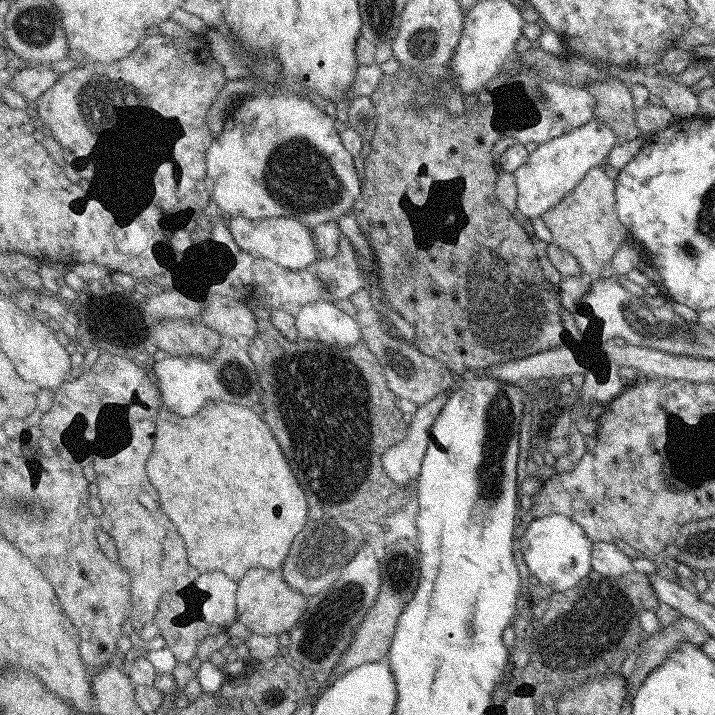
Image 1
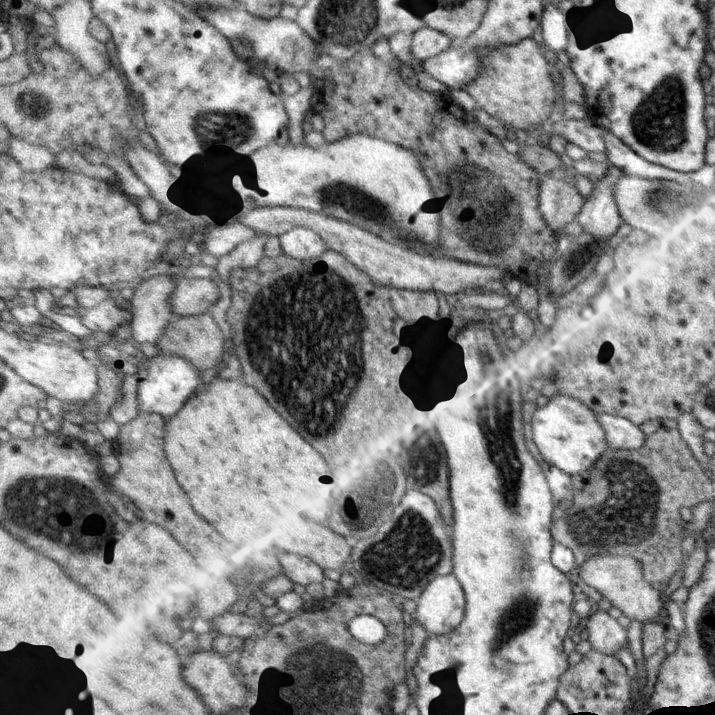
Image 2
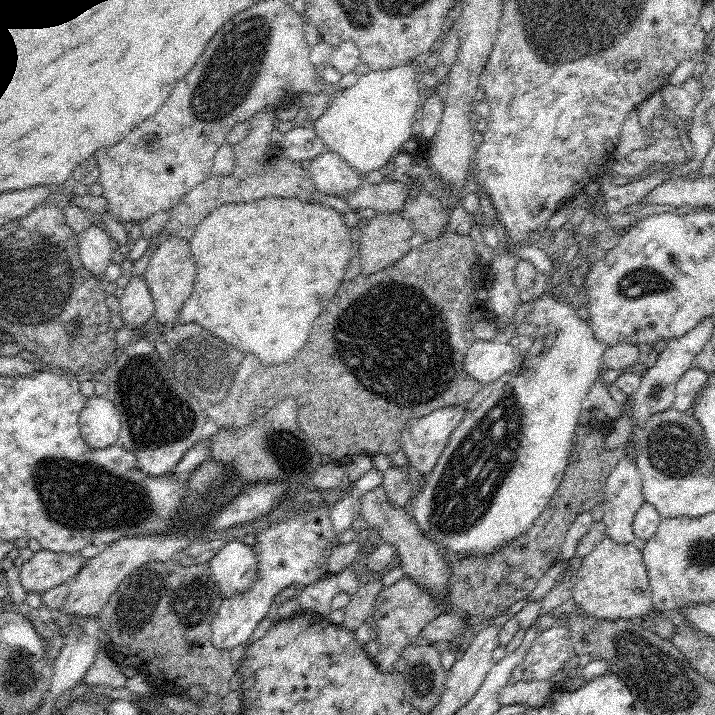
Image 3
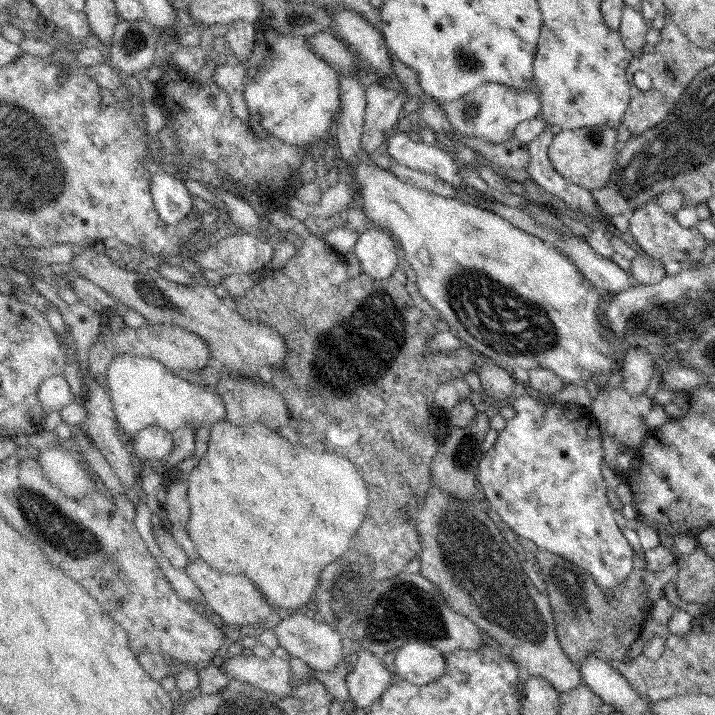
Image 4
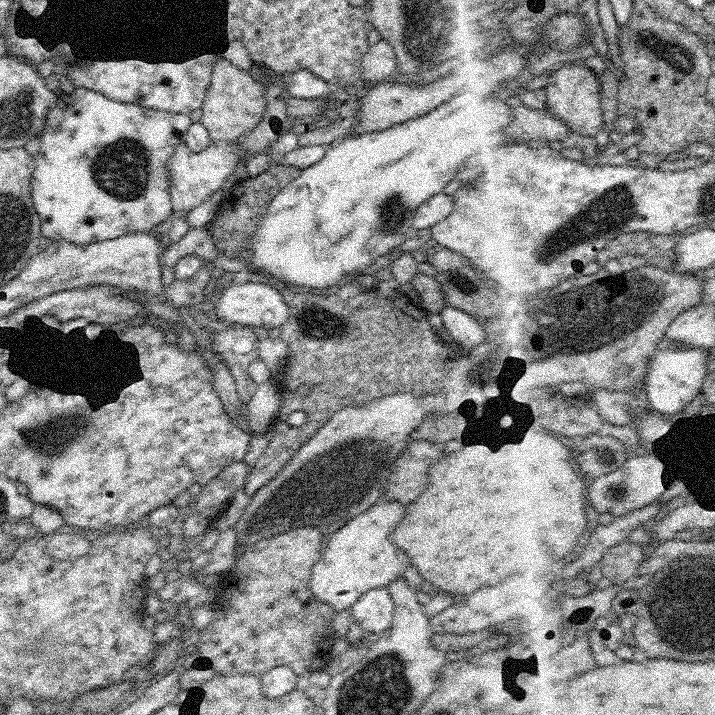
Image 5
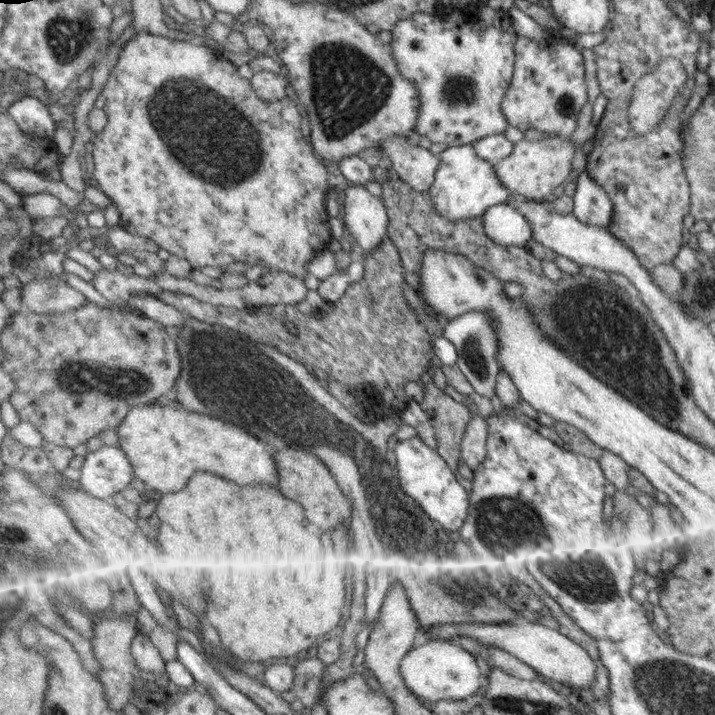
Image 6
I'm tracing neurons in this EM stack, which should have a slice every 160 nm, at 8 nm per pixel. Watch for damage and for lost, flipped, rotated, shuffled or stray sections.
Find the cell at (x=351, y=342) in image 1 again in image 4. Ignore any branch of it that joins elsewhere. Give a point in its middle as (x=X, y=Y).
(x=378, y=255)

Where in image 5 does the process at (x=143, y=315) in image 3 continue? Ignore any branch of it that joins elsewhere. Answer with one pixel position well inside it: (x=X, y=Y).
(x=642, y=479)

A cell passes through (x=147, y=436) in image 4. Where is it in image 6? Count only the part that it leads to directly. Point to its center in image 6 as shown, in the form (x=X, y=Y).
(x=106, y=472)

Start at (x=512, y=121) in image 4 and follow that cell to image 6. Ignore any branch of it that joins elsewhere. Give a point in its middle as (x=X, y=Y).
(x=466, y=188)

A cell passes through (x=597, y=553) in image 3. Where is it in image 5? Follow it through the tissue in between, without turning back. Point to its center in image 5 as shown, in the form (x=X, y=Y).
(x=233, y=95)

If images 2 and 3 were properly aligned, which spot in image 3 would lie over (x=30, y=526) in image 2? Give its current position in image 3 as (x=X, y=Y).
(x=237, y=44)

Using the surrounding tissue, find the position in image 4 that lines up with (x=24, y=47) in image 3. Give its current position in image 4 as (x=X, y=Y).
(x=19, y=714)

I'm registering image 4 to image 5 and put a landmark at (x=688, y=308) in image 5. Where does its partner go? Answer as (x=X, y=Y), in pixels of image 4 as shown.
(x=518, y=655)

